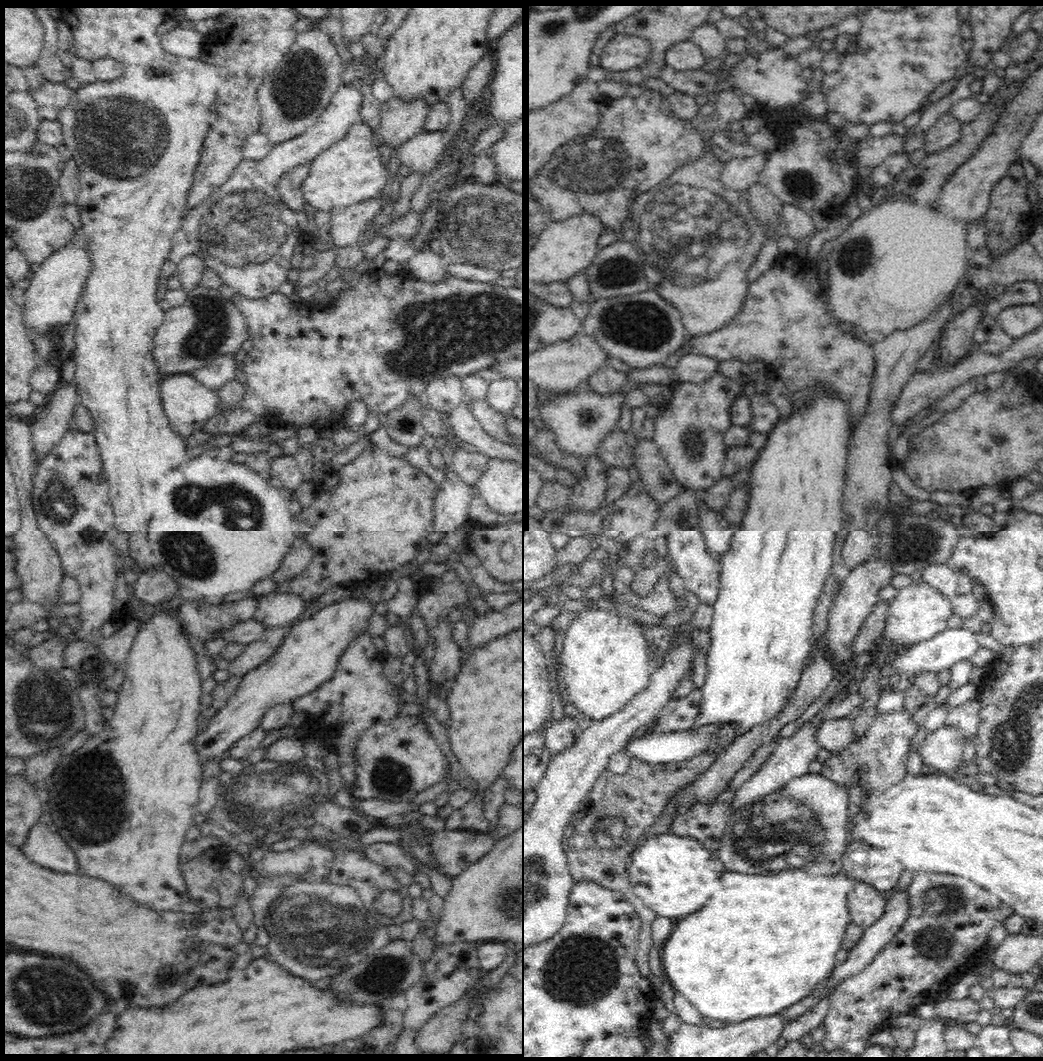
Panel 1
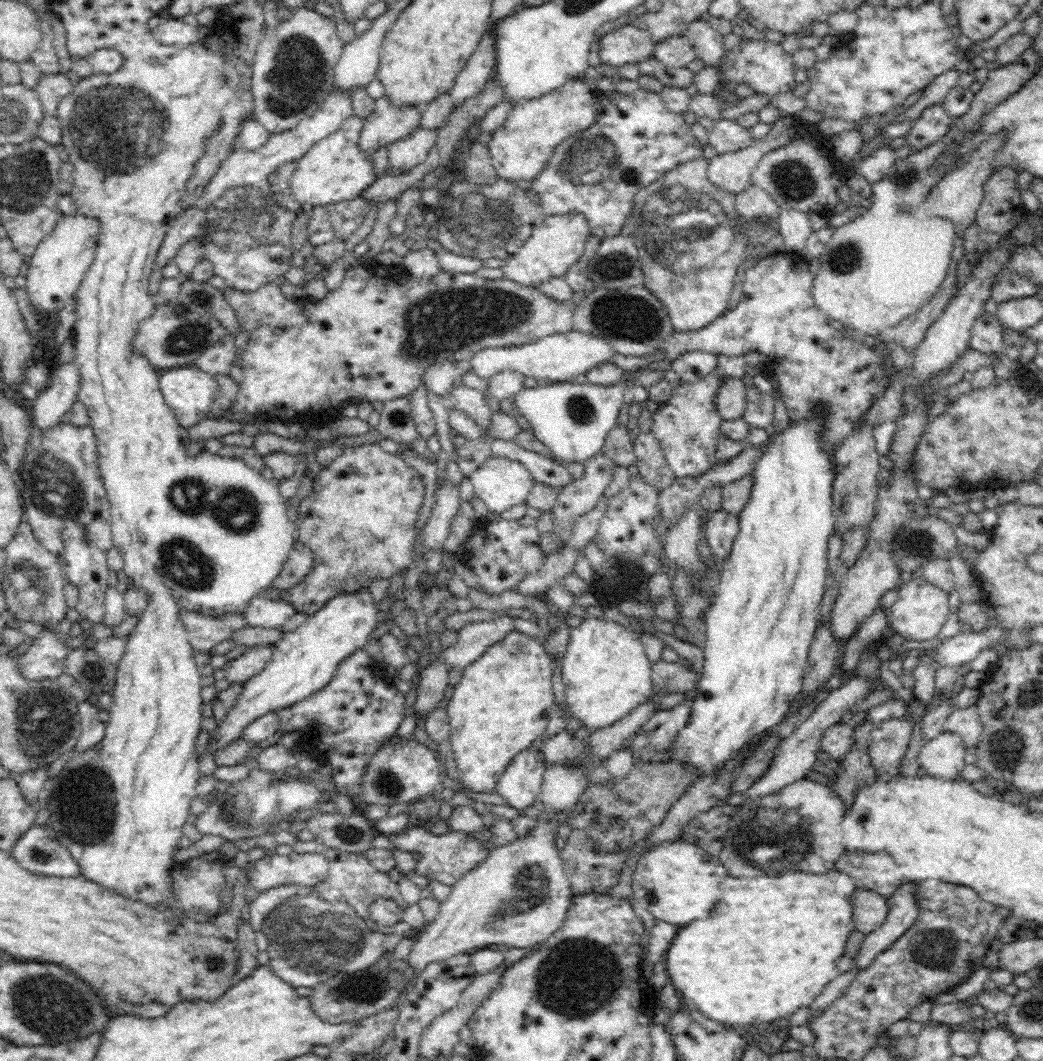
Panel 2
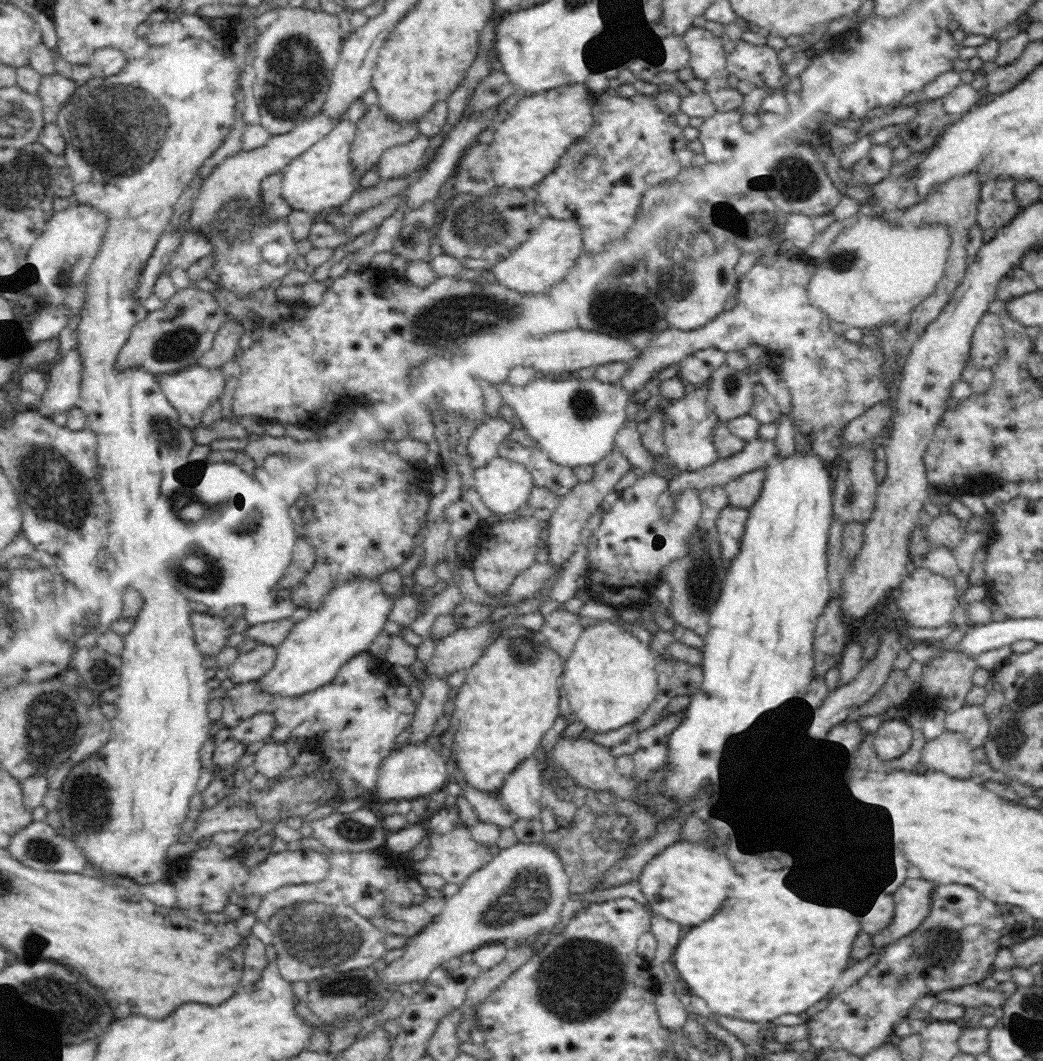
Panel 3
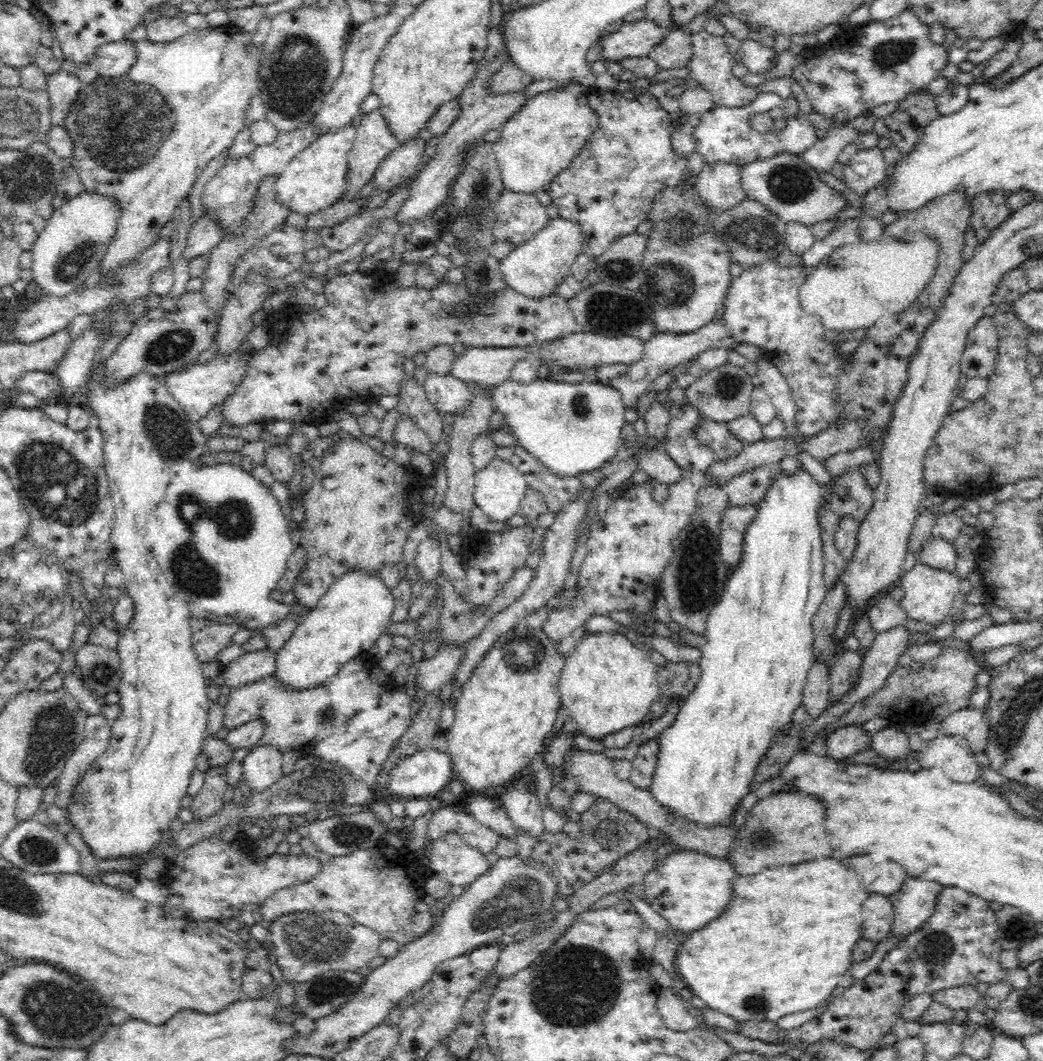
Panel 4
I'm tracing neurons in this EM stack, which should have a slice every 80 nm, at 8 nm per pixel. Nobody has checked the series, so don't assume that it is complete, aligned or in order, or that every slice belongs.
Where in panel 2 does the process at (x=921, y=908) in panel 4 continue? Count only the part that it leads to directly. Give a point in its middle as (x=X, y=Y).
(x=904, y=910)

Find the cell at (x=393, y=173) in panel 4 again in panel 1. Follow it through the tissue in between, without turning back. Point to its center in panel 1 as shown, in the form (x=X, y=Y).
(x=421, y=153)

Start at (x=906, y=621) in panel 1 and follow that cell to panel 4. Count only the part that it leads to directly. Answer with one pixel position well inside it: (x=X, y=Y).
(x=927, y=596)

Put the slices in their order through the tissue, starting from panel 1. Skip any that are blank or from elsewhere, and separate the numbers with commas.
1, 2, 3, 4

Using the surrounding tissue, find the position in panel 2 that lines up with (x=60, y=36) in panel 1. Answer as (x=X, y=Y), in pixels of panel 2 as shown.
(x=55, y=28)

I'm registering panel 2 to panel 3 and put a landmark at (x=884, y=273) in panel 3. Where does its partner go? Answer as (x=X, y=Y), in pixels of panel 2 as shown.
(x=881, y=275)

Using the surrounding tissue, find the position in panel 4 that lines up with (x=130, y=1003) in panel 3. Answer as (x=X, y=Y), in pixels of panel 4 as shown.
(x=127, y=1005)

